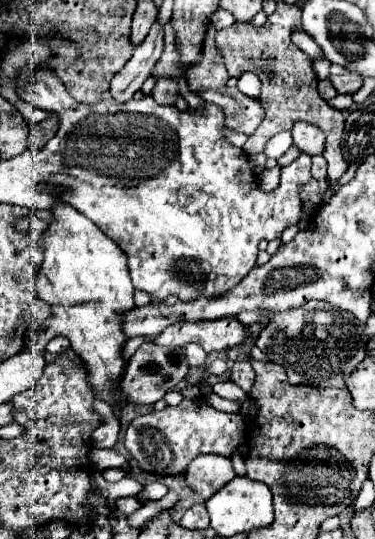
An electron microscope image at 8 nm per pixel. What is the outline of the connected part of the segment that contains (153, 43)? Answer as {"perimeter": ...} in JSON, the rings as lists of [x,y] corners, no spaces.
{"perimeter":[[[155,21],[145,41],[141,41],[141,45],[135,47],[129,63],[119,73],[115,73],[115,77],[111,79],[109,91],[113,99],[117,99],[119,103],[129,101],[133,93],[141,89],[143,81],[151,75],[155,63],[161,57],[161,51],[163,51],[163,25]]]}

